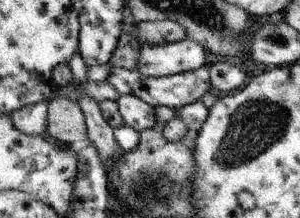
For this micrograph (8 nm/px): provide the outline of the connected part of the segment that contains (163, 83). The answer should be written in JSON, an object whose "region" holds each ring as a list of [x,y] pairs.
{"region":[[[210,65],[201,66],[198,70],[178,73],[167,77],[149,77],[138,71],[131,71],[124,67],[112,66],[110,68],[109,82],[116,88],[121,96],[136,95],[143,98],[151,105],[158,107],[182,108],[200,101],[208,91],[213,91],[211,86]]]}

